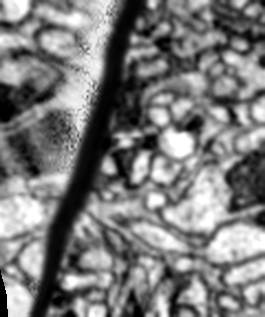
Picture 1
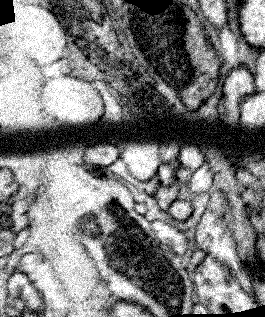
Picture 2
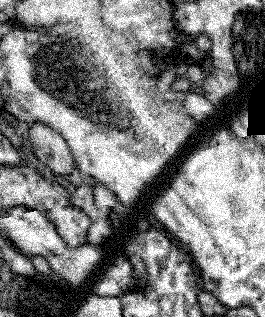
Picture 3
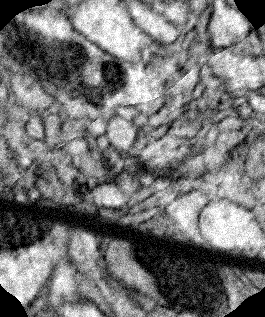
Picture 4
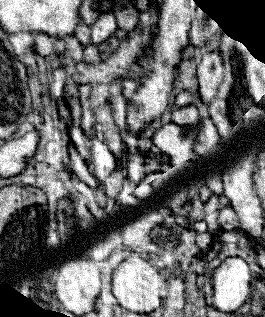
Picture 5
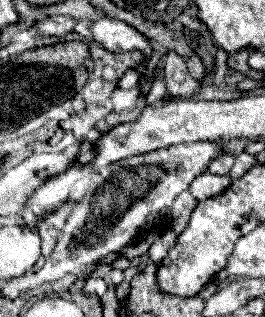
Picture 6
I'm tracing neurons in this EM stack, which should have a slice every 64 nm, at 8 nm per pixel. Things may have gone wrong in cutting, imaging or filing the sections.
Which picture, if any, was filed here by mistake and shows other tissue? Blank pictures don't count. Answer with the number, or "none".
3

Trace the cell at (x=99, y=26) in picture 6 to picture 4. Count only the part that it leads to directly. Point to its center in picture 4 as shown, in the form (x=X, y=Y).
(x=83, y=252)

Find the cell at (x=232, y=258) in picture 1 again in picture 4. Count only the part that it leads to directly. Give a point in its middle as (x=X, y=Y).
(x=104, y=19)

